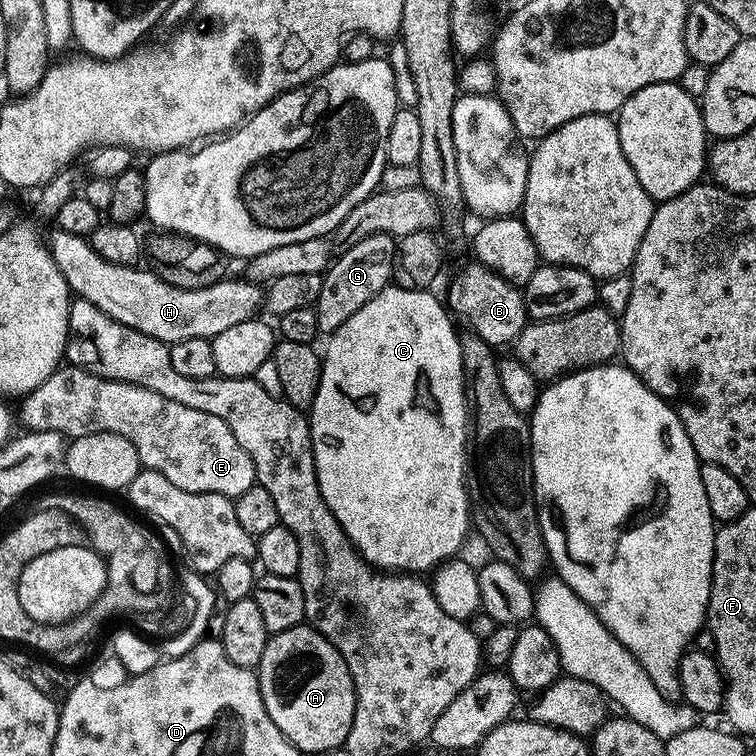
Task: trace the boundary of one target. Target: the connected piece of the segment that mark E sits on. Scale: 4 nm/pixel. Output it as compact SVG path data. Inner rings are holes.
M61 366L48 375L46 382L27 393L19 404L20 420L30 432L58 432L65 438L113 432L126 438L134 446L141 465L162 474L162 478L170 478L178 490L235 498L246 494L246 490L256 483L256 471L250 454L238 446L230 426L226 426L222 418L214 418L214 414L206 414L202 410L190 410L190 406L182 406L182 402L170 402L162 398L162 394L154 394L154 390L107 380L79 366Z

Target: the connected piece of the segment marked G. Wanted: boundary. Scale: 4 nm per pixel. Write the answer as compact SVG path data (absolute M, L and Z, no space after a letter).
M387 232L364 236L353 248L339 253L331 261L330 267L323 273L320 281L320 295L316 297L314 305L320 328L335 330L342 327L357 310L366 306L366 302L370 302L370 298L374 298L382 289L389 287L391 280L388 279L391 278L392 272L394 276L394 265L397 260L397 241Z

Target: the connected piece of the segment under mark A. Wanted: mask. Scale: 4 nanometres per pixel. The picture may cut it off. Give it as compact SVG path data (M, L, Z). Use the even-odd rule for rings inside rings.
M307 623L269 635L258 669L266 714L301 754L327 754L348 743L356 713L356 687L342 654Z

